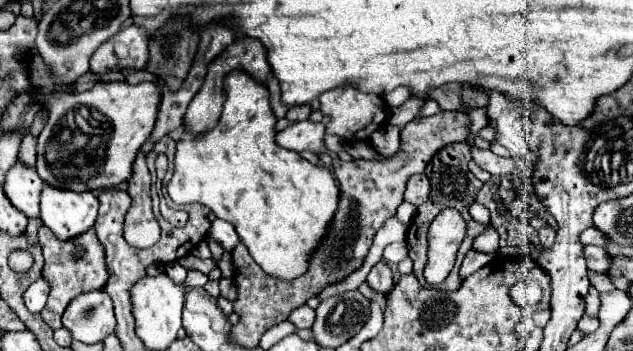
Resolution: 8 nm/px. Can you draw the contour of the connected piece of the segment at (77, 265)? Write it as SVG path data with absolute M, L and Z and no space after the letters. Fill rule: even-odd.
M44 225L38 231L38 243L40 243L42 251L44 251L42 277L48 279L48 285L50 285L48 303L46 303L46 307L44 307L44 311L40 315L52 329L58 329L58 327L62 327L60 317L62 317L66 305L76 295L80 295L84 291L90 291L90 289L102 289L104 283L108 281L104 247L96 239L94 229L86 231L84 235L78 235L76 239L68 239L68 243L64 243L62 239L56 239L56 235L52 235L52 231L48 227L44 227Z

